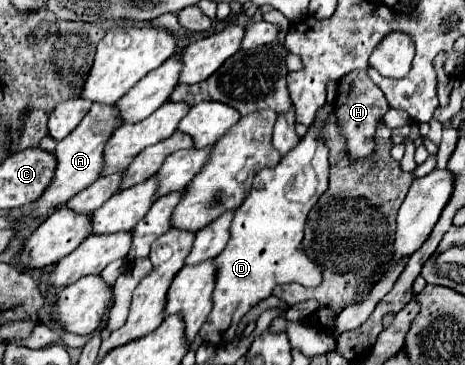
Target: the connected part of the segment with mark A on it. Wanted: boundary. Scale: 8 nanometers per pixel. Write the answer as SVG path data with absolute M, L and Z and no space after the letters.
M93 103L91 111L83 117L83 121L77 125L77 129L67 135L63 141L57 143L55 157L57 157L57 173L53 177L53 183L49 189L43 193L43 197L35 203L35 209L31 211L33 217L47 215L49 209L59 207L67 203L73 195L83 191L87 185L91 185L95 179L101 177L101 167L105 165L103 161L103 147L105 141L109 141L109 135L121 125L121 113L117 111L117 105L107 105L107 103Z

